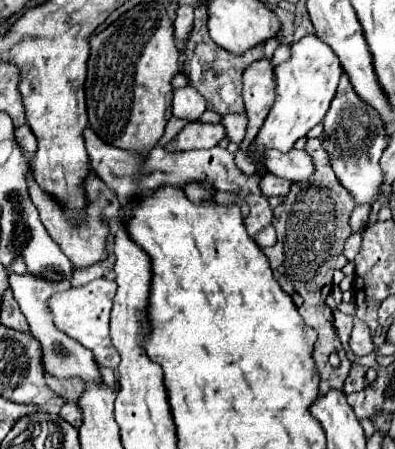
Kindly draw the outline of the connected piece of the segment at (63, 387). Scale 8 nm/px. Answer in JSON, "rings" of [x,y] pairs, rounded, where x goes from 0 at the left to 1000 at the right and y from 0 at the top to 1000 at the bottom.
{"rings":[[[114,824],[114,851],[119,851],[119,860],[124,860],[144,882],[159,882],[159,886],[170,886],[175,895],[195,900],[195,886],[200,886],[205,864],[210,864],[205,842],[139,842],[139,837],[129,837],[129,833]]]}

